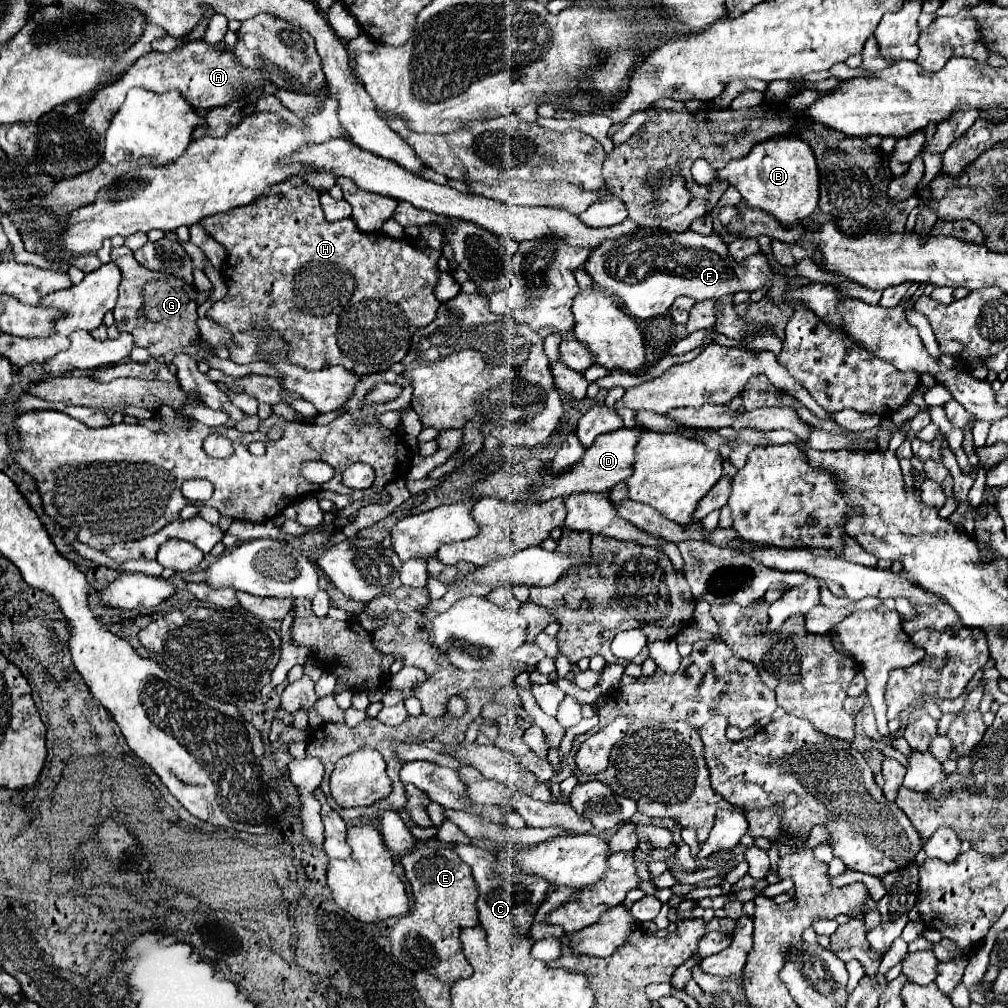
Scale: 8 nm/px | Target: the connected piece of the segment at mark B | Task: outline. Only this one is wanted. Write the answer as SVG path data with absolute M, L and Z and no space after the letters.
M774 136L758 142L748 156L730 160L720 170L720 176L738 188L748 206L772 214L782 226L802 222L802 218L808 218L818 206L820 174L812 148L800 136Z

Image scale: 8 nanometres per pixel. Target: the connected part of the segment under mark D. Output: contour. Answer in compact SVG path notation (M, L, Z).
M618 428L616 432L598 436L594 440L594 446L590 446L590 450L586 450L584 458L576 466L572 466L562 476L556 476L556 478L546 476L544 484L540 484L538 500L550 500L550 498L574 494L574 492L602 492L602 490L606 492L614 484L630 478L634 472L634 448L636 448L642 432L644 432L642 428Z

